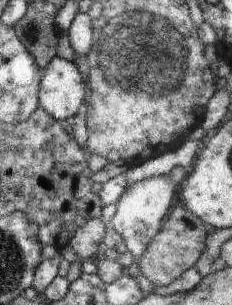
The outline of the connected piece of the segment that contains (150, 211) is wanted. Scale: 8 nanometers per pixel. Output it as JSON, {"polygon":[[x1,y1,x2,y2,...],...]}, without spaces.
{"polygon":[[171,172,165,175,152,176,135,182,125,189,116,203,116,213,111,219,111,227,121,235,127,251,134,257,135,262,143,257,147,246,153,241,153,237,161,229,161,221,173,203,177,202,178,189,171,179]]}

